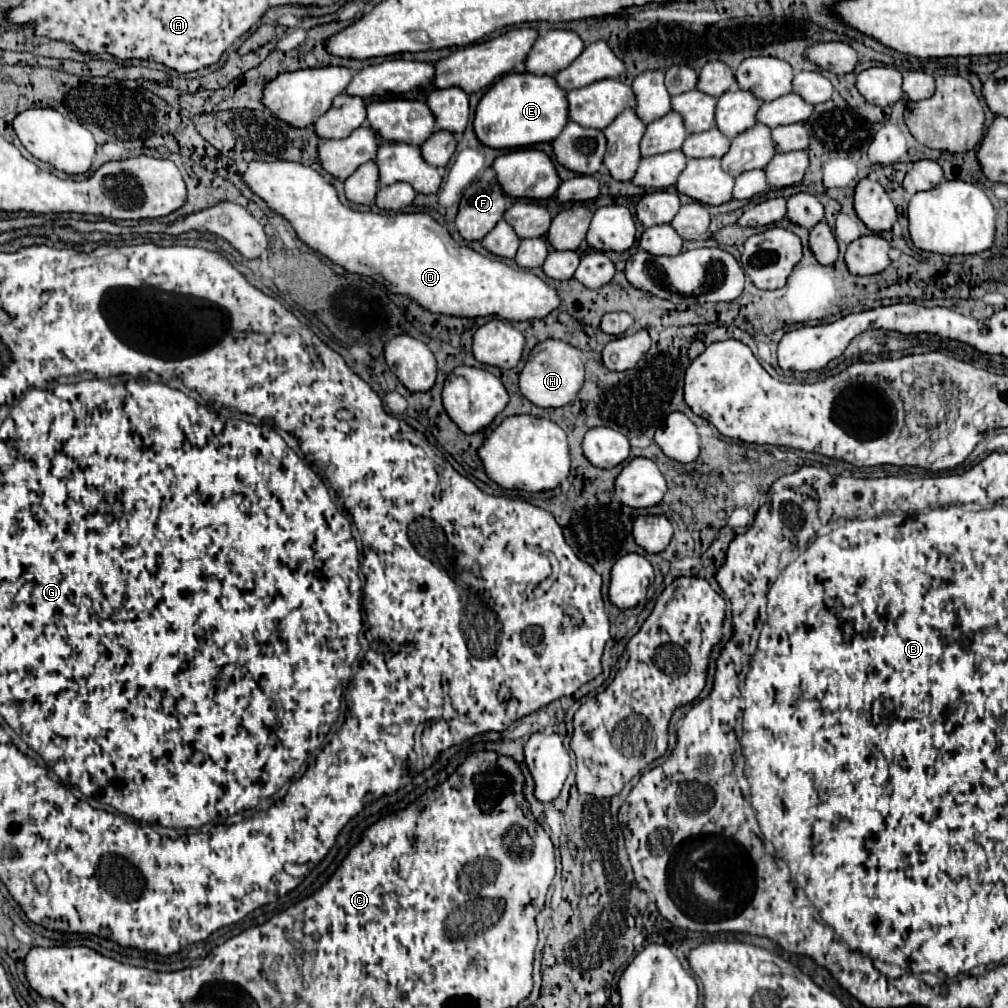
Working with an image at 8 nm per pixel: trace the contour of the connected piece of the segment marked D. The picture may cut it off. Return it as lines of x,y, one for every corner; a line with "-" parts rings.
249,162
247,170
241,174
241,178
247,182
247,186
259,194
269,208
285,216
297,236
329,258
331,262
343,266
347,272
369,276
375,280
375,276
383,278
383,284
395,292
405,294
413,298
417,304
421,304
425,310
437,312
437,314
451,314
451,316
499,316
509,322
519,320
533,320
533,318
545,318
549,312
561,306
561,296
555,288
547,286
539,276
535,276
529,270
515,270
507,266
499,258
489,258
473,248
459,246
451,234
433,220
427,212
415,212
415,214
379,214
379,212
361,212
351,210
339,200
339,194
331,182
327,182
321,174
317,174
311,166
303,166
299,162

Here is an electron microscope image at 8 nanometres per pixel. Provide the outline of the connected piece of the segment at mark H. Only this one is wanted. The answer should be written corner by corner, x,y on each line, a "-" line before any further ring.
543,340
533,350
519,374
521,394
541,408
557,408
569,404
583,386
583,360
581,352
561,340

